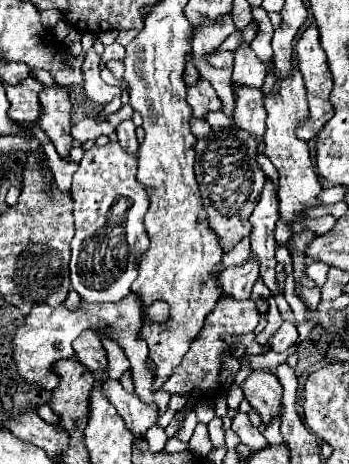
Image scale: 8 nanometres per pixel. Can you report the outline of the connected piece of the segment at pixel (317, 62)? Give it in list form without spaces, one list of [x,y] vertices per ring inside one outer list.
[[[309,25],[301,37],[297,39],[295,43],[295,49],[297,49],[297,61],[299,61],[299,71],[303,73],[303,79],[305,79],[305,87],[307,87],[307,103],[309,103],[309,119],[299,125],[297,129],[297,137],[303,139],[303,141],[309,141],[313,139],[321,127],[333,117],[333,105],[329,101],[329,93],[333,89],[333,81],[331,81],[331,73],[329,73],[329,67],[327,67],[327,59],[325,59],[325,51],[321,49],[319,45],[319,31],[315,25]]]

